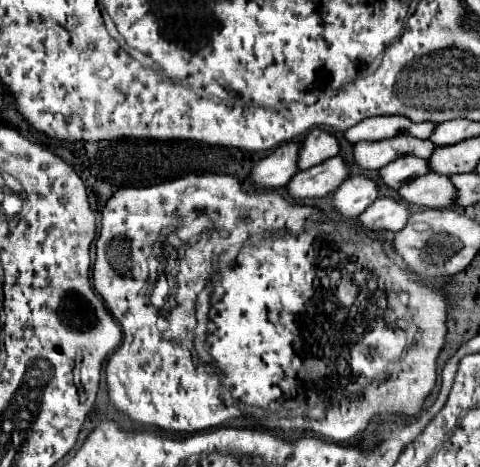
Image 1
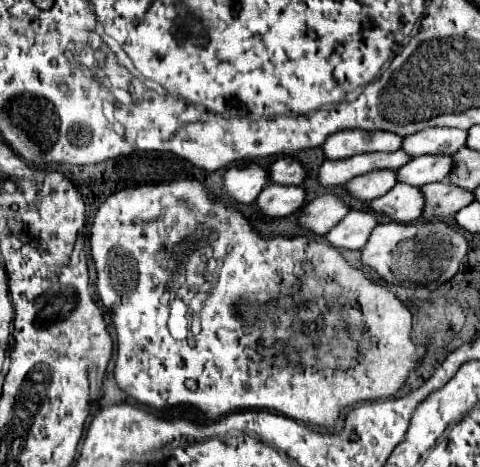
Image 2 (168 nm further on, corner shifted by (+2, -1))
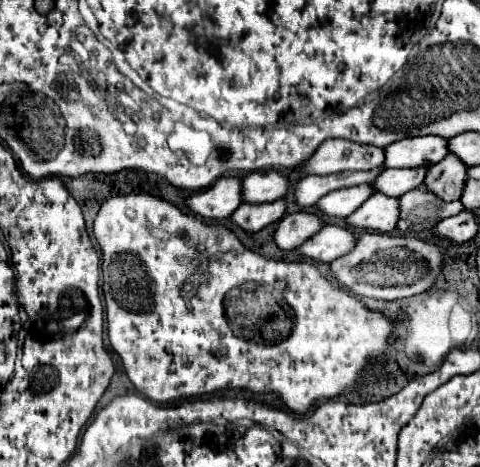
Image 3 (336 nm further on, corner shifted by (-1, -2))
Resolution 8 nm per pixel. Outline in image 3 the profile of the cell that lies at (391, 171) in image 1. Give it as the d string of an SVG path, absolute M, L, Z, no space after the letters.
M369 183L351 187L351 189L337 189L335 193L327 193L319 203L315 205L319 213L327 217L347 217L351 215L361 203L365 203L367 197L371 197L375 191Z

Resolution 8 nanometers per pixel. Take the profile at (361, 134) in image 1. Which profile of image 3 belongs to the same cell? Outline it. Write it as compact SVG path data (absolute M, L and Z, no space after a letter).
M327 139L303 163L305 175L333 175L343 171L371 171L383 165L383 149L345 139Z

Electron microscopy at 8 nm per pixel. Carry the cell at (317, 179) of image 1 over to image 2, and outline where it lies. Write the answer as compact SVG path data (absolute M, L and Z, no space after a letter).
M268 186L264 194L258 196L256 204L270 218L282 218L296 212L306 200L304 186Z

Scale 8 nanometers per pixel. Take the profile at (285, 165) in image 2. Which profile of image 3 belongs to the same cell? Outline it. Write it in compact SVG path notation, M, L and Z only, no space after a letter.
M255 171L243 177L241 203L273 203L287 191L287 179L277 171Z

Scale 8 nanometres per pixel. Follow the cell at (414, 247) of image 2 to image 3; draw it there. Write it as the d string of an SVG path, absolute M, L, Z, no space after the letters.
M363 233L357 237L353 251L331 263L331 273L341 287L353 291L359 297L393 301L431 289L441 271L441 263L443 249L439 249L437 245L413 237Z

